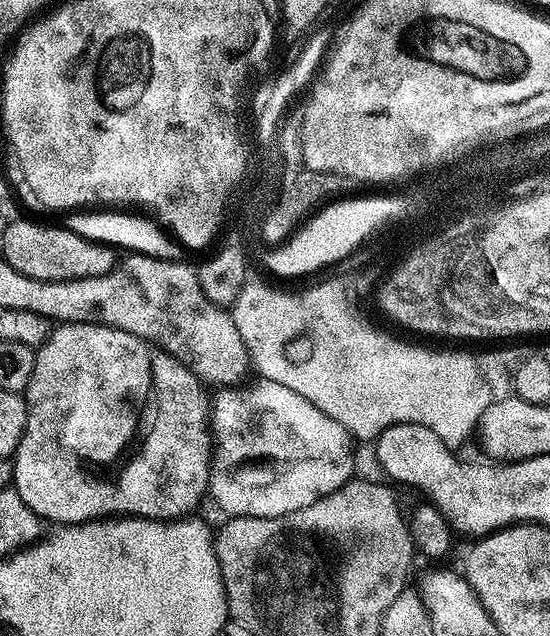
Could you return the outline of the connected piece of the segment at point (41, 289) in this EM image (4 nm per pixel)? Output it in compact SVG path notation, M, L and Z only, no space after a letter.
M136 254L123 257L114 268L100 276L76 280L38 280L27 276L21 280L21 306L27 306L27 310L33 310L33 314L41 314L59 324L103 324L107 328L125 330L177 358L177 362L184 364L204 385L215 384L219 388L242 385L247 371L250 373L253 368L251 356L230 311L224 305L214 304L205 298L198 271L179 260L158 260L156 257Z

